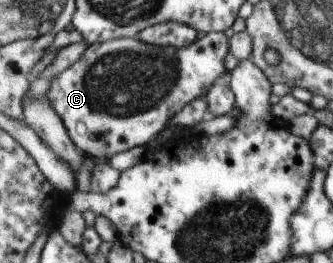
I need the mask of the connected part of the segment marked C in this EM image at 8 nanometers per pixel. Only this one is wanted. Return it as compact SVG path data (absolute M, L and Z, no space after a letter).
M222 32L208 33L185 49L151 45L139 37L89 45L76 64L55 77L47 99L65 122L70 138L87 157L110 160L121 152L152 145L178 112L222 81L222 74L231 70L225 64L230 53L230 39Z

